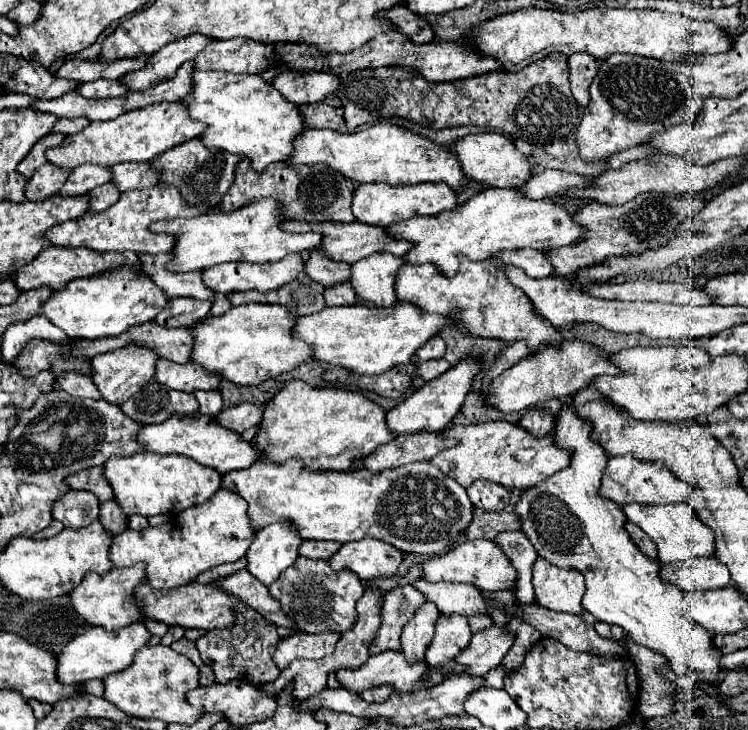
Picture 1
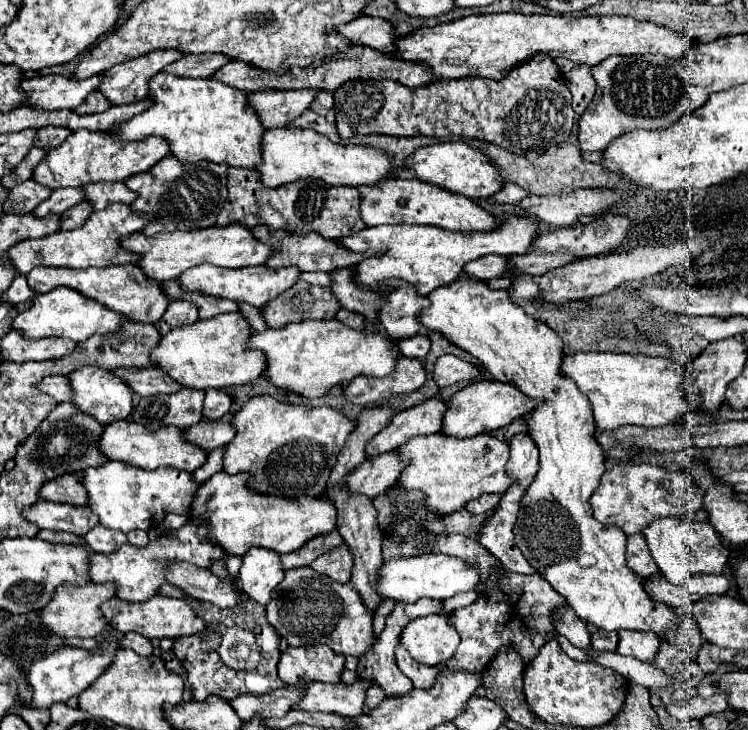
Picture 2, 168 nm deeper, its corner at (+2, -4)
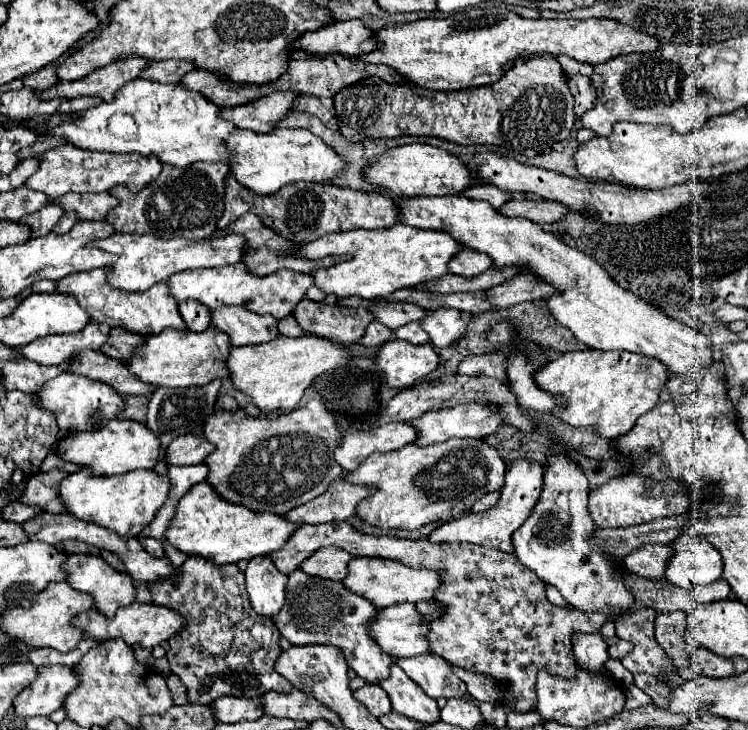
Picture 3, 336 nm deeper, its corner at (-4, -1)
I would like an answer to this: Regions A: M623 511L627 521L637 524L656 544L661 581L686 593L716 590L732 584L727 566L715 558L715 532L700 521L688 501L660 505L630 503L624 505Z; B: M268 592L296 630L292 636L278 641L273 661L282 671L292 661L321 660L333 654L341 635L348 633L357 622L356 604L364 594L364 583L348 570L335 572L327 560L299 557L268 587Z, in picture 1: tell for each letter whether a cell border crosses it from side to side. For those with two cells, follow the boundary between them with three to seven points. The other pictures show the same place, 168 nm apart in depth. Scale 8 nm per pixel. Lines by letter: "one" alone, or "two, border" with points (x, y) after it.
A: two, border (714, 557), (693, 558), (677, 564), (659, 563)
B: two, border (296, 630), (312, 634), (323, 631), (341, 634)

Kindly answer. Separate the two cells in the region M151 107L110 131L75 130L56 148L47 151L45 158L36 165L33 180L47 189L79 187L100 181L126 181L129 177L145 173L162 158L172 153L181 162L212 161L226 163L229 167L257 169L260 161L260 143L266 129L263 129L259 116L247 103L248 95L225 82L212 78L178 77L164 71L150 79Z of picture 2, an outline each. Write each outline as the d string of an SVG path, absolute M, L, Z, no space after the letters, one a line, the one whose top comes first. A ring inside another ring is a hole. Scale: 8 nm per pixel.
M164 71L150 79L151 107L109 132L121 141L142 141L150 135L166 138L172 153L181 162L212 161L229 167L257 169L260 143L266 129L247 103L248 95L212 78L178 77Z
M75 130L56 148L47 151L45 158L36 165L33 180L47 189L79 187L100 181L126 181L129 177L145 173L162 158L170 155L166 138L155 135L142 141L121 141L109 131Z

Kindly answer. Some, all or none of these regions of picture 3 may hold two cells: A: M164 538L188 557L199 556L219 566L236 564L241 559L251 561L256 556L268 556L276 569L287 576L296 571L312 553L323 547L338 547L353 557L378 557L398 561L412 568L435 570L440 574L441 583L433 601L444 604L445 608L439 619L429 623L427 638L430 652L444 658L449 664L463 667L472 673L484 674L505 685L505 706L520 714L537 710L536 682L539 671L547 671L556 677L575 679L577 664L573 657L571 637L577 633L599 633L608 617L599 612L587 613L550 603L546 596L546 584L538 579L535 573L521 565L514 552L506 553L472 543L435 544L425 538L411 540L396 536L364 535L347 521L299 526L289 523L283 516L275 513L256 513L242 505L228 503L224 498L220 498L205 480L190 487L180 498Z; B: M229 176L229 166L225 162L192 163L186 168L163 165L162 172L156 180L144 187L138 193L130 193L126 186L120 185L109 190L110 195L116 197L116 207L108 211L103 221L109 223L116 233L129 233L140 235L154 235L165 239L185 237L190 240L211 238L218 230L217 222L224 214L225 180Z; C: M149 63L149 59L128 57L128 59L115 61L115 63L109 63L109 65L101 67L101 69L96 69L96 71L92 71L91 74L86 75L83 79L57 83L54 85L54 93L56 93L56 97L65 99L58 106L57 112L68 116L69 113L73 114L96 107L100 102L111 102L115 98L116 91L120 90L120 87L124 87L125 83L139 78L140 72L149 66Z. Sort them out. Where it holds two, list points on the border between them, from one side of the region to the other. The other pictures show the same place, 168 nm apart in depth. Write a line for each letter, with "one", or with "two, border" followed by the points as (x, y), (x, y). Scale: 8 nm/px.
A: two, border (299, 526), (280, 548), (267, 555)
B: one
C: two, border (65, 100), (76, 96), (89, 95), (98, 97), (102, 101)

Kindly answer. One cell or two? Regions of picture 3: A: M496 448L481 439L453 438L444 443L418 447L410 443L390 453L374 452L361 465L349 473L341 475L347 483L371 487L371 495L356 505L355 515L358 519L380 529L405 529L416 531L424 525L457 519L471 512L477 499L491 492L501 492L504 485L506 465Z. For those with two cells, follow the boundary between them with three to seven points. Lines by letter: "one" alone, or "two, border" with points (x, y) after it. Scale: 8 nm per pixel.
A: one

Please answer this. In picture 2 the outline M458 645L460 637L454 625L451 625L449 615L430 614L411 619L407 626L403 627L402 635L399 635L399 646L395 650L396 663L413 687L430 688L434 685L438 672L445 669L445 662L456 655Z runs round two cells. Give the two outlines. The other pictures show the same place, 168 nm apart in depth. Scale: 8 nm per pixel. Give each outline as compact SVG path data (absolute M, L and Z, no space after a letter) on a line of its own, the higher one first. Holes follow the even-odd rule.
M430 614L422 618L411 619L407 626L403 627L402 635L399 635L399 645L407 650L414 661L425 666L439 668L439 672L445 669L445 662L456 655L460 637L454 625L451 625L449 615Z
M402 645L397 646L395 658L398 668L412 682L413 687L426 689L434 685L434 681L438 677L439 668L425 666L414 661L407 653L407 650L403 649Z

